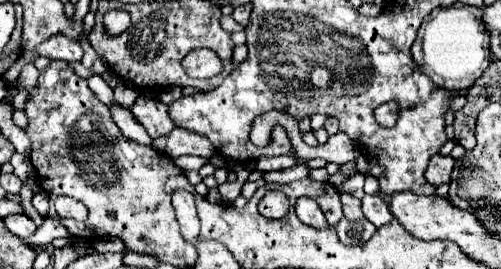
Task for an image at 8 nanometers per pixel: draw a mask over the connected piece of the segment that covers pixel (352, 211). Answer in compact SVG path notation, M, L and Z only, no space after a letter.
M338 188L338 192L340 192L342 208L344 208L344 218L348 220L348 222L340 222L336 226L340 242L342 244L350 244L350 246L358 246L362 242L368 242L372 238L372 234L376 232L376 226L368 224L366 216L362 214L358 198L354 198L352 194L344 192L342 188Z

